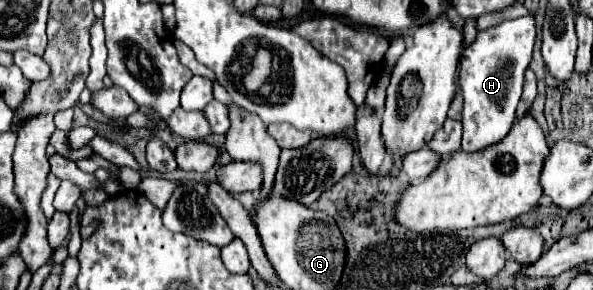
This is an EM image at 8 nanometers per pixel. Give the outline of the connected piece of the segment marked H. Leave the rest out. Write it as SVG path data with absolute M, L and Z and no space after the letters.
M523 16L503 20L501 24L477 32L475 42L461 56L459 86L463 92L463 152L479 152L487 146L499 144L515 122L515 108L521 98L523 74L531 62L531 52L537 38L535 18Z

